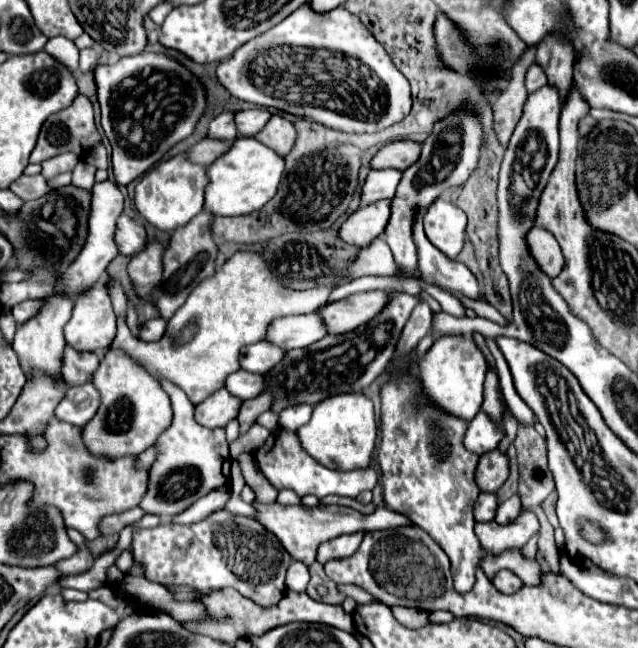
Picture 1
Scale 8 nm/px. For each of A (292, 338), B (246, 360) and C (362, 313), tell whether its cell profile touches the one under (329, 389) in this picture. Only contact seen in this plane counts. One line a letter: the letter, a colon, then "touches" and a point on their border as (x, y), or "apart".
A: touches (307, 346)
B: touches (275, 364)
C: touches (365, 322)

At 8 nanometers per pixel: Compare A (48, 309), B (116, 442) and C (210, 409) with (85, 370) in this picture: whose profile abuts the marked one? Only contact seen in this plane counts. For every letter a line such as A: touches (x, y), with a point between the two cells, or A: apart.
A: touches (62, 358)
B: touches (96, 369)
C: apart

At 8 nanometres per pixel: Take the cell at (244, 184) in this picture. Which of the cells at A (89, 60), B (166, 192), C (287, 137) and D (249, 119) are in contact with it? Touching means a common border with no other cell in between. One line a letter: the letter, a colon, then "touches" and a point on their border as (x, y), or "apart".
A: apart
B: touches (204, 187)
C: touches (268, 147)
D: touches (245, 136)

